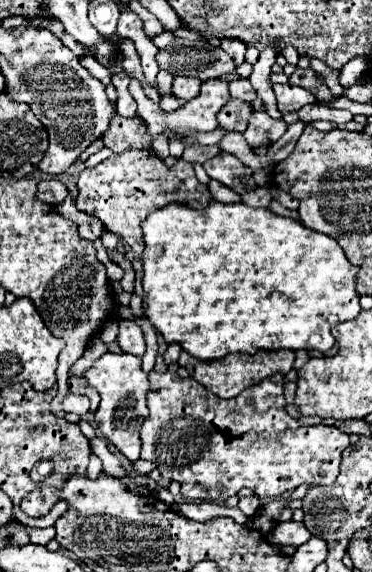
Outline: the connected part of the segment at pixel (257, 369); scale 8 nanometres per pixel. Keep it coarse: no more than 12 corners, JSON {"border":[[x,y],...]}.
{"border":[[293,350],[229,354],[213,362],[181,352],[183,366],[221,398],[287,374]]}

